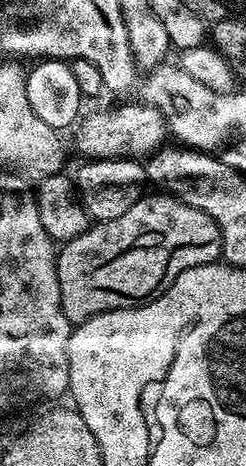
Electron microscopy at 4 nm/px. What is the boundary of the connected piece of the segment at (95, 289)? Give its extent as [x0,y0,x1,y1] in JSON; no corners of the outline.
[55,194,223,325]

